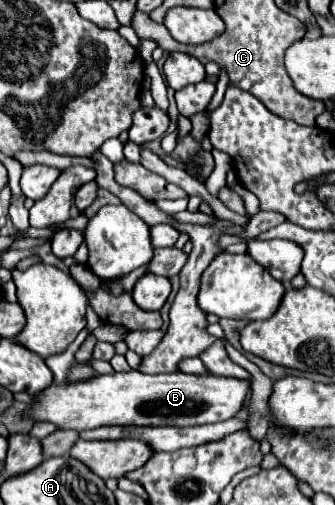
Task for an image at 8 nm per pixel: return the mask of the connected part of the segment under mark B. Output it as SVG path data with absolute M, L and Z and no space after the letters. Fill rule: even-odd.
M138 370L130 372L114 372L106 376L96 376L86 382L64 382L58 386L50 386L40 396L36 396L36 402L32 404L32 410L28 416L42 422L54 422L62 430L92 430L98 426L196 426L196 424L214 424L234 418L242 406L246 396L250 394L250 380L240 378L224 378L224 376L198 376L198 374L142 374Z

